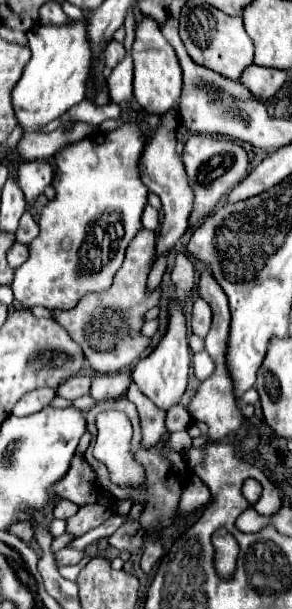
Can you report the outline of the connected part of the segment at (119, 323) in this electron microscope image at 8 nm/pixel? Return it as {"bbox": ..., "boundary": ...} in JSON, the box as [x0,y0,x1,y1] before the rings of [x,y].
{"bbox":[53,228,159,374],"boundary":[[[141,228],[139,234],[135,234],[131,240],[125,262],[115,274],[113,286],[109,290],[87,294],[71,310],[53,310],[55,322],[59,322],[69,332],[69,336],[83,348],[89,366],[101,374],[113,374],[129,368],[135,360],[141,358],[149,344],[149,338],[139,336],[139,330],[143,326],[143,314],[159,302],[159,290],[153,294],[145,292],[149,266],[155,256],[155,240],[155,232]]]}

